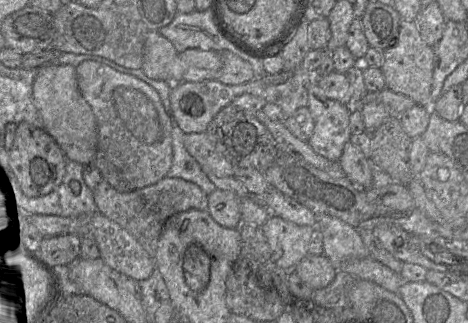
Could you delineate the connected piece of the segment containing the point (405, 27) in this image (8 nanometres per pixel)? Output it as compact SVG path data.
M401 20L396 42L383 51L383 63L380 69L385 78L386 88L410 97L416 104L432 106L430 94L432 91L434 51L424 41L414 21Z

